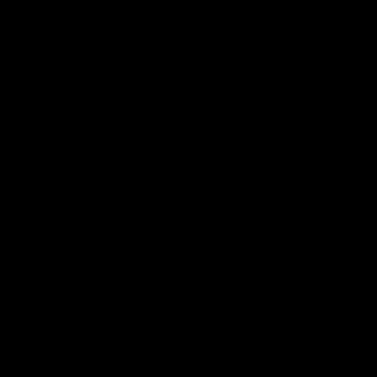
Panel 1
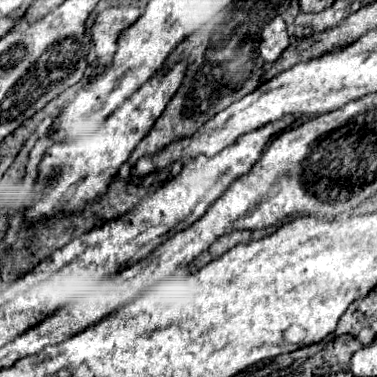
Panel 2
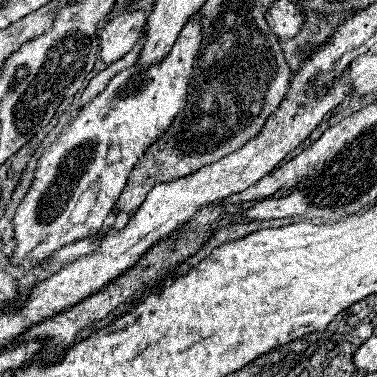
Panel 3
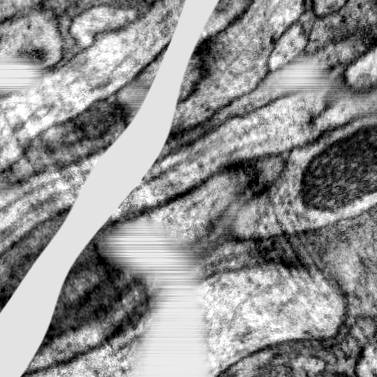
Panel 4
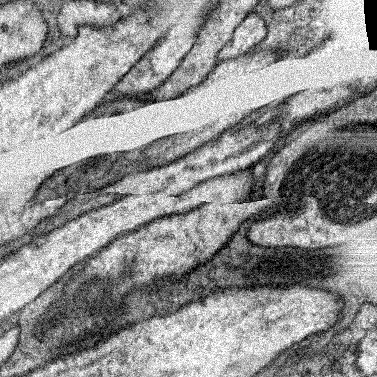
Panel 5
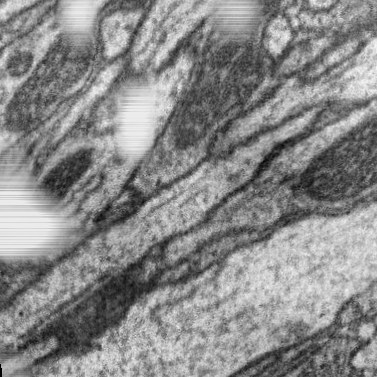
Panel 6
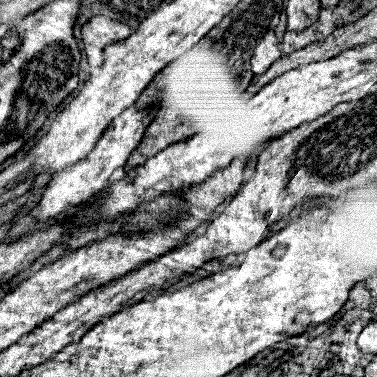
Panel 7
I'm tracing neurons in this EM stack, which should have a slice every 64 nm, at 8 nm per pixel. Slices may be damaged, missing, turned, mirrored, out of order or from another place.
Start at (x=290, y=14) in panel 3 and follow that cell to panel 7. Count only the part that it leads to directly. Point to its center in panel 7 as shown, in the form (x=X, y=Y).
(x=266, y=54)

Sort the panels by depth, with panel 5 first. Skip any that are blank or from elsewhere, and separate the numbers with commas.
5, 4, 7, 2, 6, 3

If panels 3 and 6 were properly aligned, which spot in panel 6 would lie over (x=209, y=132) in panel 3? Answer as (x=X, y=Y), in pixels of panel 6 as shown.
(x=195, y=131)

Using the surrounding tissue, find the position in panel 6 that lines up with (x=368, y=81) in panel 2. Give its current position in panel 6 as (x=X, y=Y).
(x=371, y=87)

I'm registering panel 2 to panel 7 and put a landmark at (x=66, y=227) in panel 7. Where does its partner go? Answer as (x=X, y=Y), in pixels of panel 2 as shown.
(x=77, y=208)

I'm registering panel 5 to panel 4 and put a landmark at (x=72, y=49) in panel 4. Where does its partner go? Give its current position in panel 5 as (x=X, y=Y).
(x=63, y=37)

